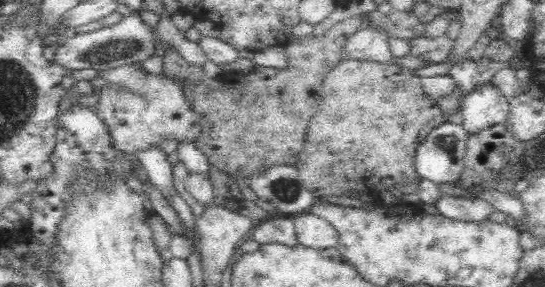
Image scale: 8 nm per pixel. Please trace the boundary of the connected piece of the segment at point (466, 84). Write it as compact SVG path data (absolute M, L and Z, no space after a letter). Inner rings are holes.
M487 59L464 60L461 63L455 63L447 74L455 82L455 87L459 87L461 93L466 96L473 91L473 88L489 83L491 77L503 68L505 63L496 63Z

